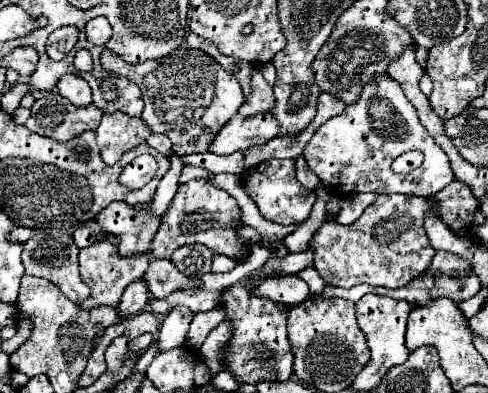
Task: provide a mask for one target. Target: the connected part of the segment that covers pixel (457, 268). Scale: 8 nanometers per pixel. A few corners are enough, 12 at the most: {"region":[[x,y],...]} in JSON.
{"region":[[436,252],[430,270],[434,274],[462,276],[470,264],[450,252]]}

